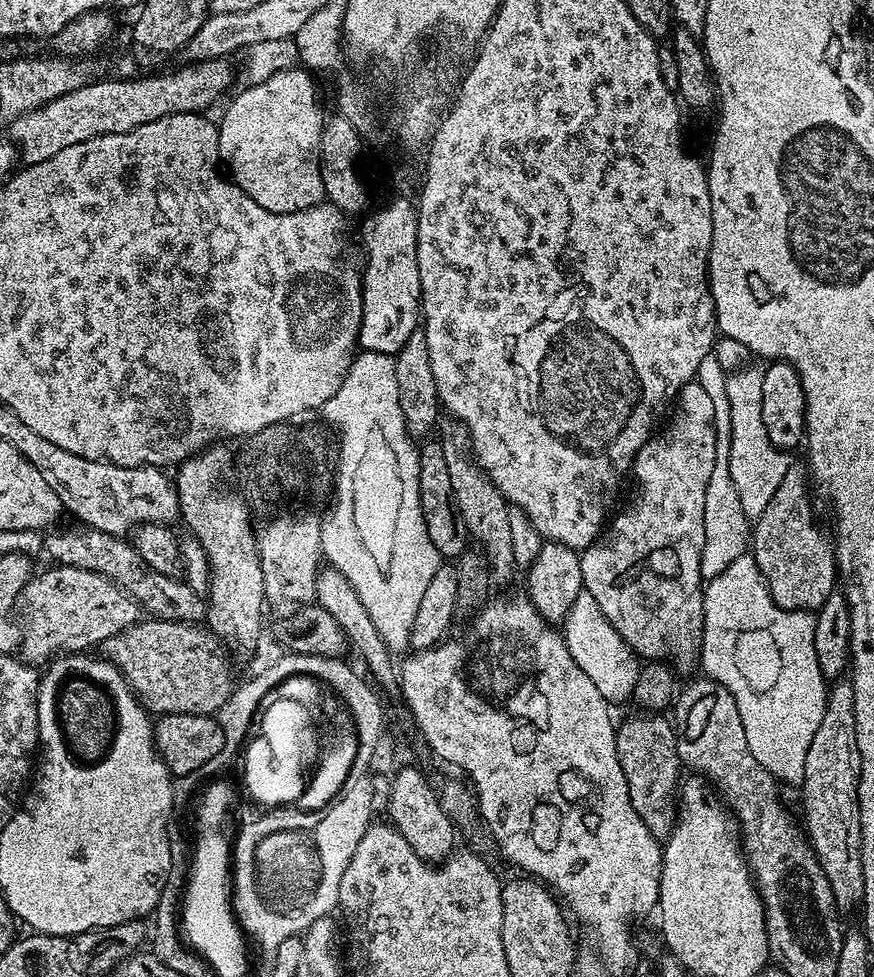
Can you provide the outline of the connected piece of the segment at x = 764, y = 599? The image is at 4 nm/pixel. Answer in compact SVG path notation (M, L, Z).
M750 554L734 559L726 570L709 579L703 590L704 633L700 639L698 661L699 667L704 667L703 675L726 686L726 690L734 694L742 726L746 726L750 754L754 754L754 758L758 758L758 762L762 762L762 766L777 781L803 785L806 750L810 750L810 742L814 742L814 734L822 723L829 689L818 666L818 654L814 654L815 615L778 606Z

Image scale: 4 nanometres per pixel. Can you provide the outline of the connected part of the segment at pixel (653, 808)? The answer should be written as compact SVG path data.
M638 714L619 721L615 729L617 758L621 763L634 810L657 838L667 837L676 824L678 789L682 783L682 765L676 749L676 728L664 714Z

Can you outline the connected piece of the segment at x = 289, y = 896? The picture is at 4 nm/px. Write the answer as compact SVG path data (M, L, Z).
M278 828L260 841L255 852L255 862L259 889L266 892L267 903L282 912L300 908L311 897L320 876L318 853L309 835L303 831Z

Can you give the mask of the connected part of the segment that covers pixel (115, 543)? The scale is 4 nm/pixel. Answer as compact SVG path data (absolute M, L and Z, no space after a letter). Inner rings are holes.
M75 526L52 530L46 536L46 552L53 556L57 565L74 566L78 570L90 570L113 580L123 588L149 617L173 620L179 624L195 624L206 616L205 597L197 594L183 579L166 577L143 561L132 542L119 536L99 532L97 528Z

